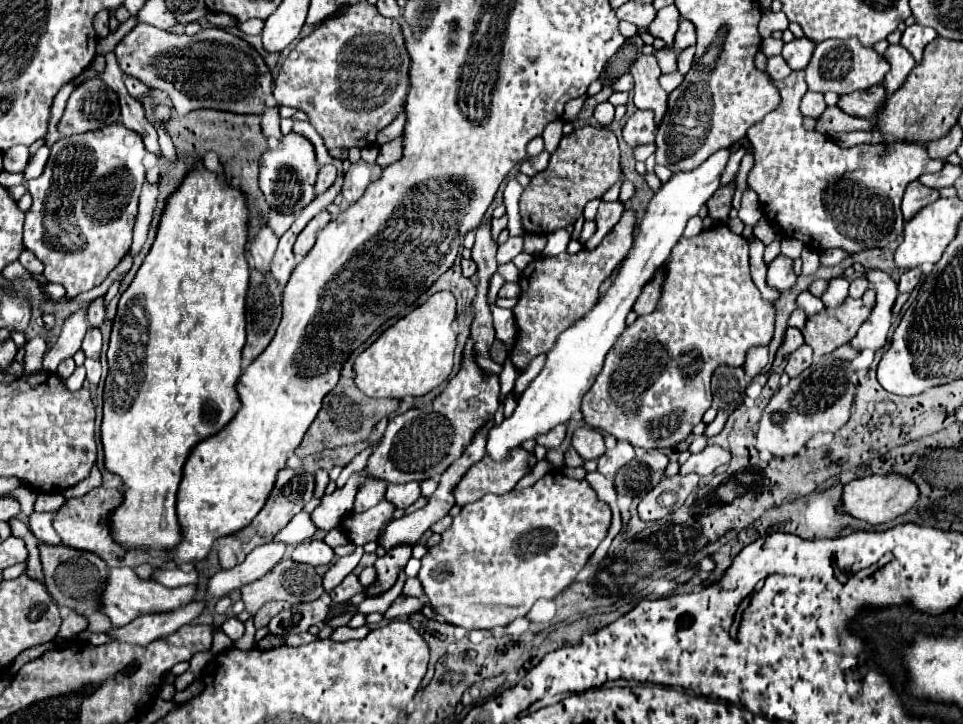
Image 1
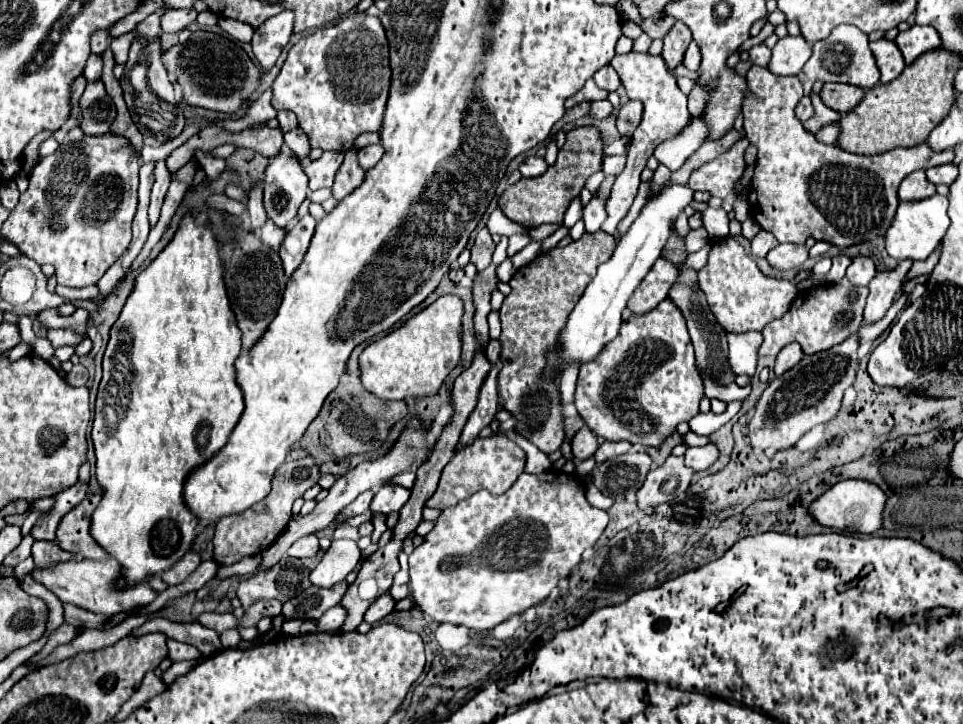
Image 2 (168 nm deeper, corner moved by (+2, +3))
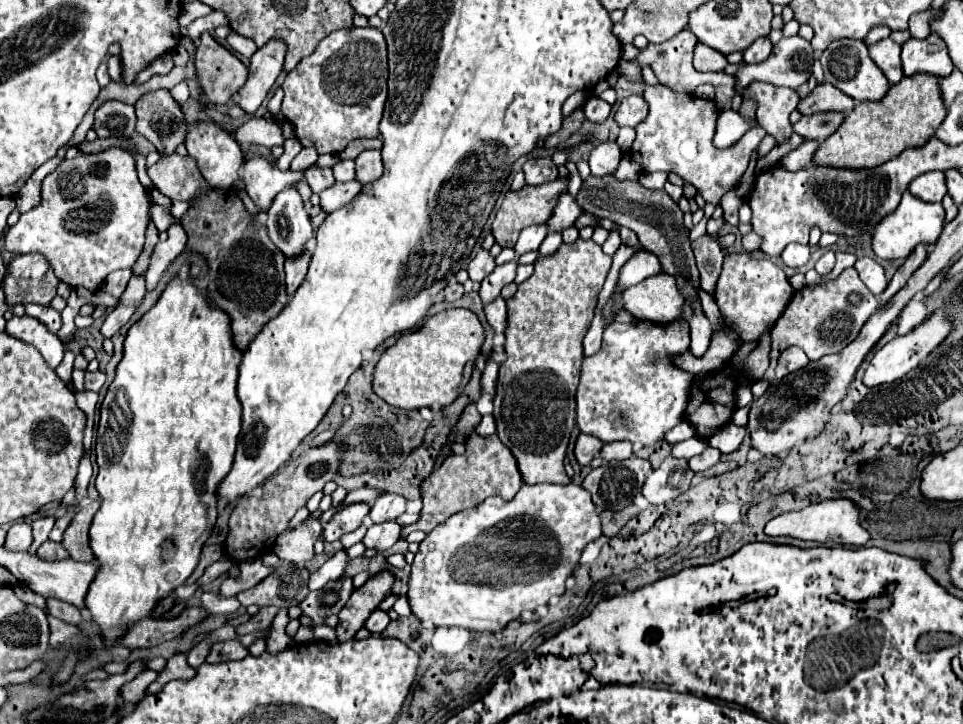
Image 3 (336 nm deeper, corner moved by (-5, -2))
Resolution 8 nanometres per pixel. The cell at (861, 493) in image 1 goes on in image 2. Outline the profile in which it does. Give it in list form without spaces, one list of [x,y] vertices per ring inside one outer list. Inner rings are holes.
[[[848,479],[840,481],[834,487],[830,487],[824,495],[814,499],[808,507],[808,513],[812,519],[824,527],[842,529],[848,533],[874,533],[882,525],[882,509],[884,509],[884,491],[876,487],[874,483],[860,481],[860,479]]]

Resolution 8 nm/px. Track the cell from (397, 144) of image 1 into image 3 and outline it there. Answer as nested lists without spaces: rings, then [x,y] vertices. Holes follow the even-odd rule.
[[[379,150],[361,152],[355,160],[355,174],[361,184],[371,184],[371,182],[379,180],[379,176],[383,174],[381,152]]]

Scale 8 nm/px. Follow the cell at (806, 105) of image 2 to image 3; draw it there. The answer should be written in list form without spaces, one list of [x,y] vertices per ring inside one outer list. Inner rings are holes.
[[[823,112],[823,114],[813,114],[813,116],[801,116],[797,124],[793,124],[793,130],[807,138],[807,140],[825,140],[831,136],[843,122],[841,112]]]

